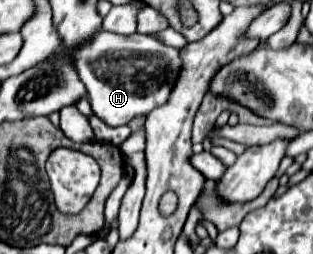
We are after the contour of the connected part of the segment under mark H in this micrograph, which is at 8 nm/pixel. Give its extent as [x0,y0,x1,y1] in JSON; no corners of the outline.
[78,30,182,126]

